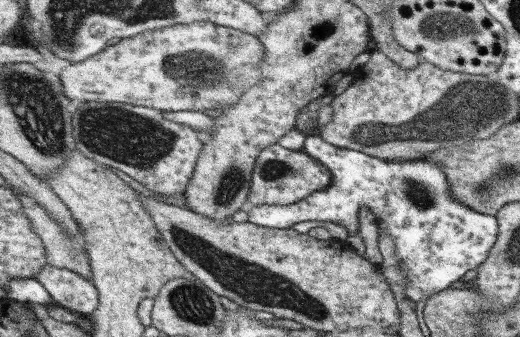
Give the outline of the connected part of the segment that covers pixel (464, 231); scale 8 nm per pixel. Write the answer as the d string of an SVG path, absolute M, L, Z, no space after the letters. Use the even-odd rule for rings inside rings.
M308 135L302 151L306 151L306 155L312 155L324 167L328 167L328 171L332 175L330 187L326 187L324 191L314 191L314 195L310 195L308 199L302 199L292 205L250 205L250 203L246 203L242 209L246 213L246 223L258 225L258 227L268 227L268 229L292 229L292 225L296 225L296 223L318 219L320 223L342 225L350 235L356 235L358 211L360 211L360 207L368 209L370 215L374 217L378 233L384 231L390 239L394 239L394 245L396 245L396 249L394 249L396 267L394 269L398 269L400 277L406 281L404 295L412 307L418 301L426 301L430 295L446 291L464 273L474 271L486 259L490 247L496 241L496 219L490 215L476 213L476 211L464 207L462 203L458 203L452 197L446 177L440 171L438 163L428 161L426 157L424 159L406 159L406 161L396 161L396 159L384 161L378 157L370 157L362 151L334 147L334 145L326 143L324 139L320 139L318 135L316 137Z

